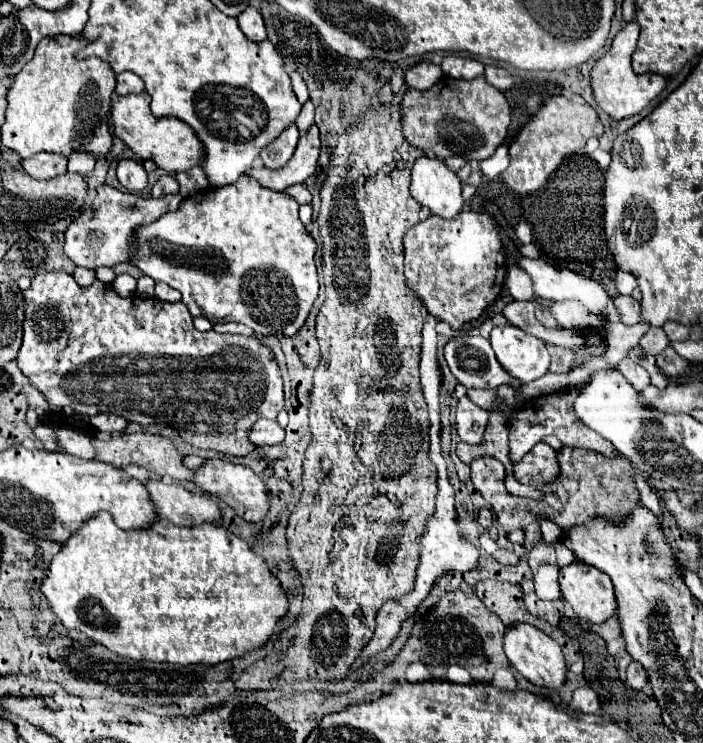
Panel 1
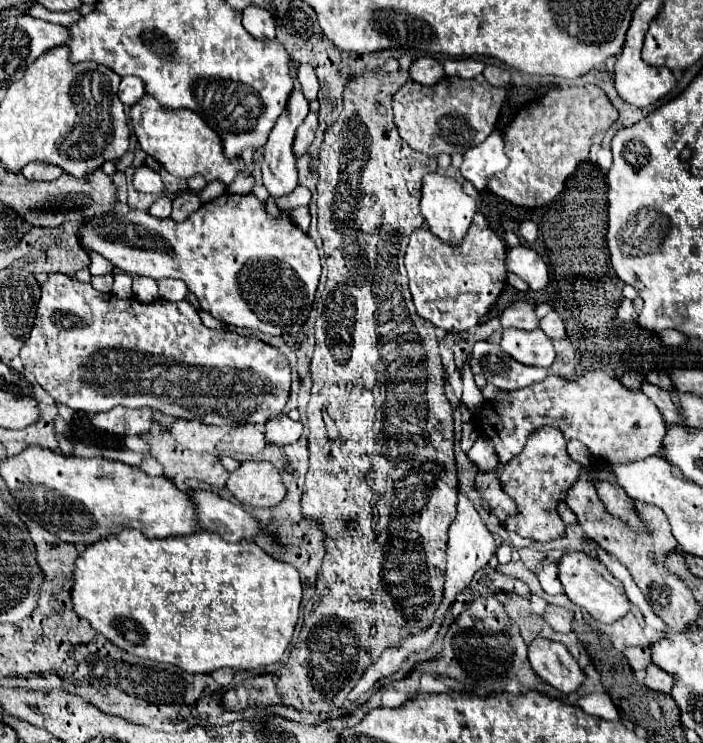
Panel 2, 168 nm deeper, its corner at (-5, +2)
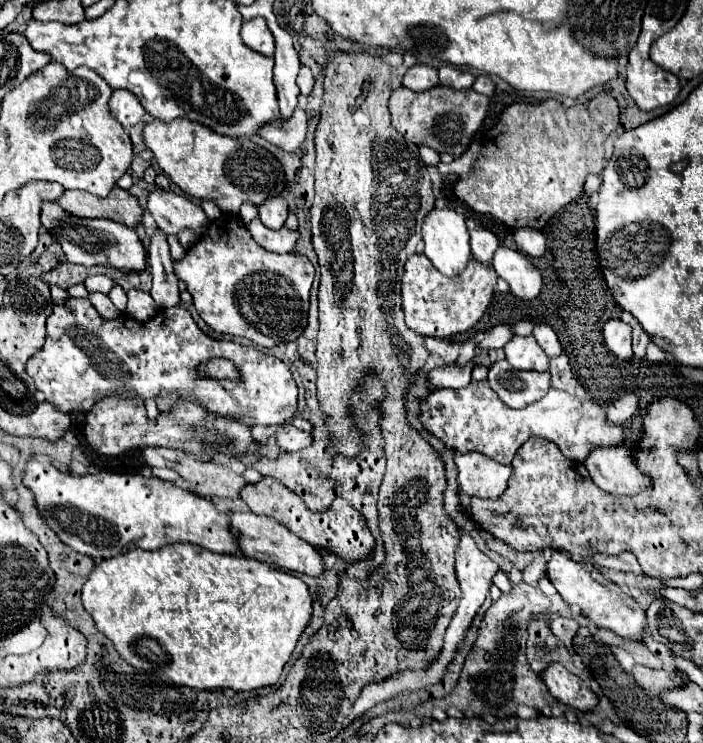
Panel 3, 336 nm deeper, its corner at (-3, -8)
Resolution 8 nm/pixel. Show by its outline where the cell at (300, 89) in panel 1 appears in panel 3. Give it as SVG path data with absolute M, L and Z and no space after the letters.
M301 67L299 75L297 75L297 85L299 85L299 89L301 89L303 95L309 95L309 93L311 93L311 87L313 87L313 75L311 75L311 71L309 71L307 67Z

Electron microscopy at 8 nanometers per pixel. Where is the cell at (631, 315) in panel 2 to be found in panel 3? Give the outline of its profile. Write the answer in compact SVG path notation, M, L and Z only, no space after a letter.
M609 319L603 327L605 345L619 359L631 359L631 327L621 319Z

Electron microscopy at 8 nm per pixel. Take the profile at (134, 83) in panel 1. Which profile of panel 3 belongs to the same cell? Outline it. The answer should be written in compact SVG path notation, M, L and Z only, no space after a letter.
M115 91L109 99L109 109L111 109L111 115L125 129L137 125L145 117L145 111L143 111L139 99L135 99L135 95L131 95L129 91Z

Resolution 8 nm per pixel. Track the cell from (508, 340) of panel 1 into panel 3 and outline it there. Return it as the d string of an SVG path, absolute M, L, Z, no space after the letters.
M533 335L515 337L503 349L505 349L507 361L515 369L527 369L527 371L547 371L549 369L549 357L541 351L541 345L535 341Z

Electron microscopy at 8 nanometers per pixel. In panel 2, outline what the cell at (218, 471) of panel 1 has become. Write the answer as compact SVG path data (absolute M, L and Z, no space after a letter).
M243 461L239 469L231 471L225 487L243 505L249 507L273 507L285 497L285 487L279 479L277 467L271 463Z

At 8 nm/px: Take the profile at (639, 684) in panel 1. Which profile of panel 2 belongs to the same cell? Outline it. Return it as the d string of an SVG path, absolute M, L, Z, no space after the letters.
M647 665L647 677L645 677L643 685L647 689L653 689L653 691L669 693L671 691L671 685L673 685L673 677L669 677L665 671L657 669L655 665Z

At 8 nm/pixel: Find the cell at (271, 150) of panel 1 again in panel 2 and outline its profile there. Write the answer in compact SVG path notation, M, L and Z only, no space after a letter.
M295 81L295 91L291 93L289 97L289 107L285 109L285 113L277 119L277 125L273 127L271 135L269 135L269 141L265 145L265 155L263 155L263 163L261 163L261 173L263 173L263 185L267 187L267 191L273 195L273 197L281 197L281 195L287 195L291 193L299 181L297 181L297 157L293 153L293 141L295 141L295 133L299 129L299 125L303 123L303 119L307 117L309 113L309 103L307 99L303 97L301 93L301 87L299 83Z

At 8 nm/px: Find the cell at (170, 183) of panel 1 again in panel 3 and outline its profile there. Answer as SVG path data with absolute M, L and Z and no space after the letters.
M155 233L149 253L151 253L149 265L151 265L151 279L153 279L151 297L161 309L173 307L179 303L179 285L177 285L179 281L175 279L167 237L161 237L159 233Z

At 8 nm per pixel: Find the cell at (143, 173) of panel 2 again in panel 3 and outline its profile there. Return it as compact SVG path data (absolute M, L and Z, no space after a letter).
M151 191L147 209L157 221L157 229L163 235L175 235L181 229L193 229L197 237L203 237L209 227L209 219L199 203L189 201L173 191Z

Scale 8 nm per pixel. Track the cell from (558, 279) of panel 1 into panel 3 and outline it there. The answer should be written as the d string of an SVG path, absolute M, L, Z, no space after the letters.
M499 247L493 257L493 267L501 279L509 283L509 289L519 299L535 299L543 287L541 273L531 261L511 247Z

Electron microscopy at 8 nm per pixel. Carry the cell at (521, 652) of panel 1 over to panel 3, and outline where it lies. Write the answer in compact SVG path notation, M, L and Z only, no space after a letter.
M555 663L555 667L547 667L547 671L543 671L541 677L543 677L549 693L557 701L561 701L577 711L583 711L583 713L595 711L599 697L591 689L587 689L585 683L577 675L567 671L563 665Z

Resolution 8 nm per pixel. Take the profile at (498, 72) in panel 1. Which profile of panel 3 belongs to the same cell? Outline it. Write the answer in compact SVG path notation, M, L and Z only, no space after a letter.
M481 75L481 77L477 77L475 79L475 83L471 85L471 89L473 91L477 91L477 93L481 93L481 95L493 95L493 91L495 91L495 85L493 85L493 81L489 79L489 77L485 77L485 75Z

